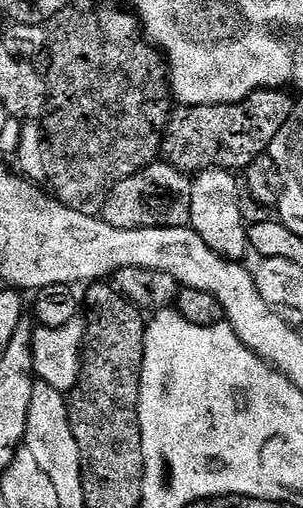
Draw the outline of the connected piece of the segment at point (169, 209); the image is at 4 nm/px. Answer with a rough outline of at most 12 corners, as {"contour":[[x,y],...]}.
{"contour":[[164,161],[116,183],[115,229],[188,227],[191,179]]}

